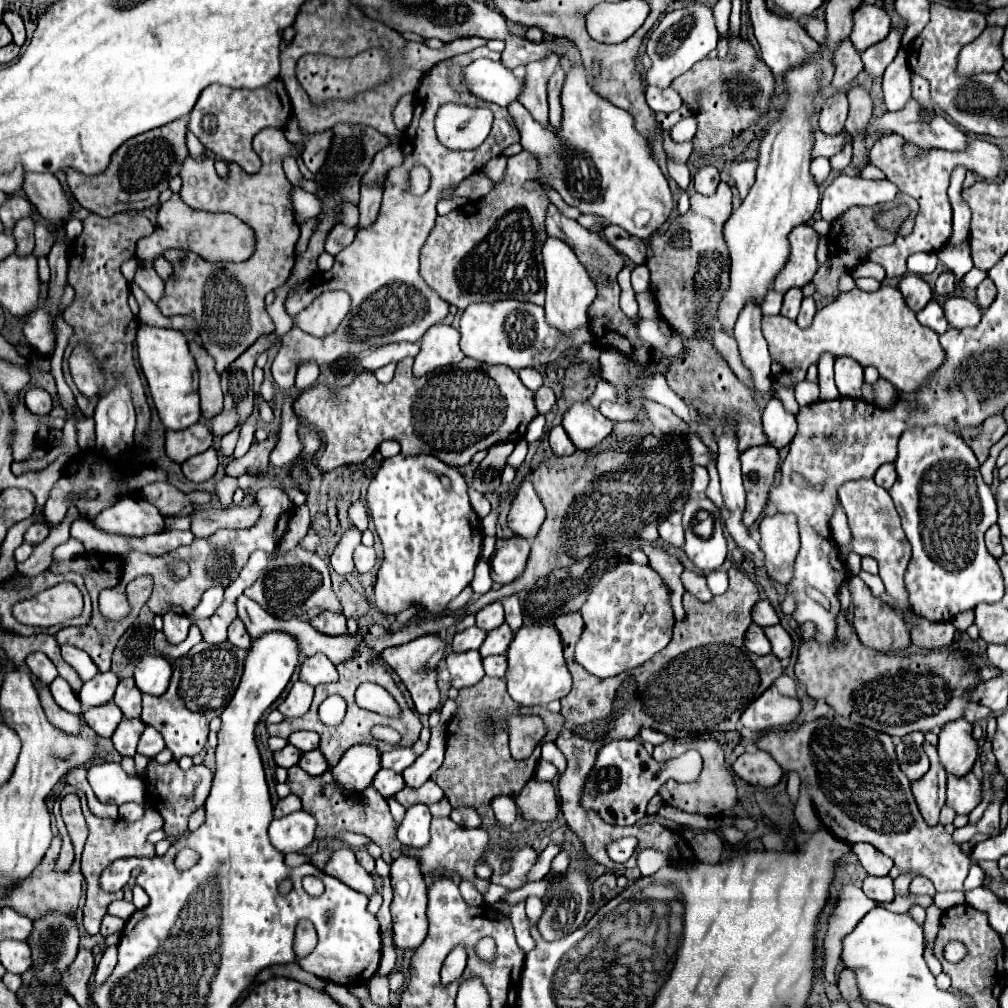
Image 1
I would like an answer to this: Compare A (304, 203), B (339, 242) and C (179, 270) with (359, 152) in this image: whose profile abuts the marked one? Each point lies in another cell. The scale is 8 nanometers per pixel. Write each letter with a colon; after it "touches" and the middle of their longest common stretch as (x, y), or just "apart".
A: touches (320, 203)
B: touches (328, 233)
C: touches (292, 268)

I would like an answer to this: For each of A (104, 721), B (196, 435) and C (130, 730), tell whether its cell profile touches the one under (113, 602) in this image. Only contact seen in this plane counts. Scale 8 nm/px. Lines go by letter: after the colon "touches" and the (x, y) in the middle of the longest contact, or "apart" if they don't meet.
A: apart
B: apart
C: apart

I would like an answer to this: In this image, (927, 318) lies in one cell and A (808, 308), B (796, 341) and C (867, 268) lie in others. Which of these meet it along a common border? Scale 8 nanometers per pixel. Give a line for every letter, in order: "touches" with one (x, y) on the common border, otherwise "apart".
A: apart
B: touches (924, 325)
C: apart

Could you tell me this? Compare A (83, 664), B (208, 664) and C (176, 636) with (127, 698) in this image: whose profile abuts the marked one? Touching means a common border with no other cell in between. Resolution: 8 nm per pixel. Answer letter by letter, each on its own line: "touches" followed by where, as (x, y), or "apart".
A: apart
B: touches (141, 705)
C: apart

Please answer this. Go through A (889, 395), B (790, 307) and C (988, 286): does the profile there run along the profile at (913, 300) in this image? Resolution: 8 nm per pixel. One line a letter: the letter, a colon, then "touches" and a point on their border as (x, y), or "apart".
A: apart
B: apart
C: apart

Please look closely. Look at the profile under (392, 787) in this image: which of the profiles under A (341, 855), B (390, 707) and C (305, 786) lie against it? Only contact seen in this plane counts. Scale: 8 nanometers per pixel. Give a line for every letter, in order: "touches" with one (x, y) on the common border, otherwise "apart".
A: apart
B: apart
C: touches (378, 791)

